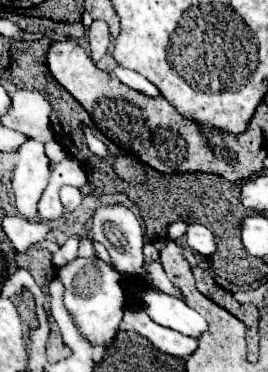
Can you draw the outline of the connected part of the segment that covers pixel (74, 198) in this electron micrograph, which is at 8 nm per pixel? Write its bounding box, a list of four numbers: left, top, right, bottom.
[60,187,82,209]

